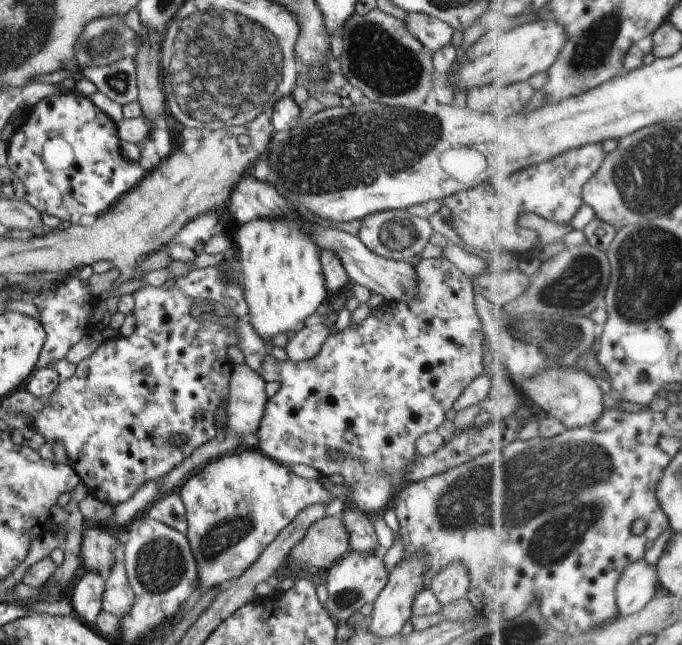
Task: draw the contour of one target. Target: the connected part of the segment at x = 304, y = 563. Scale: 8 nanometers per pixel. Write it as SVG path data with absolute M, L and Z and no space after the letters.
M339 517L315 522L288 553L304 570L323 573L348 552L349 540Z

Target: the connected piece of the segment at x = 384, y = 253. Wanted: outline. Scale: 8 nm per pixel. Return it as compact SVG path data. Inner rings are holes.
M396 209L365 216L355 236L373 255L393 261L411 261L415 256L422 254L431 233L427 219L411 216L403 209Z

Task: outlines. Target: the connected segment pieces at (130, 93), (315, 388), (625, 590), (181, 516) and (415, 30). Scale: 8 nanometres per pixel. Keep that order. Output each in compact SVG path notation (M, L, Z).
M126 53L120 60L99 67L85 67L83 78L89 80L97 91L113 103L125 105L136 100L136 67L133 53Z
M443 256L438 258L422 257L416 268L414 276L416 297L413 297L412 300L409 300L407 303L383 301L381 305L373 308L369 312L369 316L360 324L357 324L357 326L349 324L344 330L331 330L331 334L323 342L319 353L314 358L302 361L299 365L293 365L289 360L285 362L276 361L273 356L267 353L264 357L264 362L255 371L265 384L277 382L277 384L281 385L279 390L275 392L275 395L266 401L263 417L260 419L258 430L255 434L258 440L255 450L258 450L276 464L281 464L287 468L304 465L313 468L320 476L329 477L330 475L338 474L343 478L343 486L347 489L345 505L361 512L367 518L382 514L384 510L390 508L394 495L406 484L404 482L406 467L415 461L415 440L423 434L435 431L446 420L445 412L451 410L453 403L457 400L462 390L482 374L482 342L488 333L490 324L486 319L478 317L474 304L487 288L469 282Z
M645 560L631 564L619 580L616 596L618 613L623 617L636 614L659 595L658 571Z
M176 490L164 491L149 507L147 518L162 523L181 535L186 534L184 507Z
M407 13L404 24L424 48L438 51L443 46L452 44L453 30L437 18L420 13Z

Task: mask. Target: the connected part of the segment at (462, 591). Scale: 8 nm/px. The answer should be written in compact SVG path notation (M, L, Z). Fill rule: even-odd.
M457 560L447 564L427 587L442 607L468 594L469 578L464 565Z

